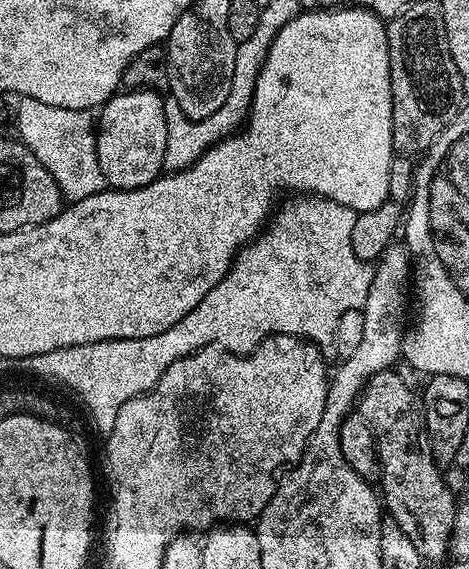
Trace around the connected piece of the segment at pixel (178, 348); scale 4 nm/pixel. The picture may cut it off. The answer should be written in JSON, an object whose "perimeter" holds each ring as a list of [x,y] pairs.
{"perimeter":[[[310,194],[290,199],[293,199],[290,203],[282,202],[276,208],[261,234],[237,252],[223,281],[219,281],[219,285],[215,285],[215,289],[211,289],[211,293],[207,293],[207,297],[203,297],[203,301],[199,301],[183,321],[175,321],[171,329],[163,329],[163,333],[155,337],[112,339],[106,343],[88,343],[82,347],[64,347],[51,353],[33,355],[33,371],[45,372],[45,375],[72,383],[88,400],[97,424],[104,431],[111,431],[115,429],[115,417],[119,417],[119,409],[124,403],[147,393],[172,363],[201,347],[216,345],[233,355],[240,355],[258,347],[268,335],[291,335],[315,343],[326,360],[334,360],[337,355],[333,345],[336,322],[344,313],[365,307],[374,266],[355,257],[355,249],[351,249],[351,229],[355,226],[358,212],[347,205]]]}

